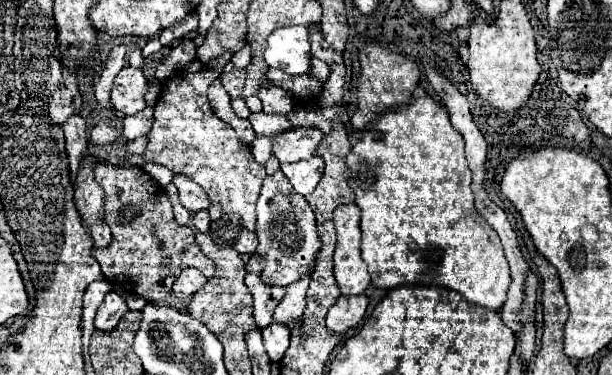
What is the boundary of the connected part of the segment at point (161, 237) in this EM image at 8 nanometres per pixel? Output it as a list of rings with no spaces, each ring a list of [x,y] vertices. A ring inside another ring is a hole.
[[[101,161],[93,163],[93,173],[97,183],[103,187],[103,219],[113,233],[109,247],[95,251],[93,257],[99,261],[101,271],[109,281],[143,297],[145,301],[157,303],[167,297],[183,269],[195,267],[205,277],[215,273],[213,261],[197,247],[193,231],[175,223],[173,207],[165,189],[151,179],[149,173],[143,169],[137,171],[137,167],[119,167]]]

